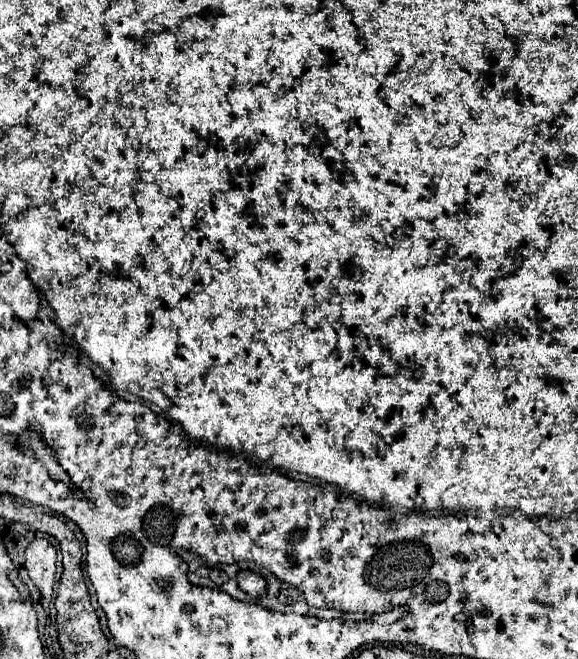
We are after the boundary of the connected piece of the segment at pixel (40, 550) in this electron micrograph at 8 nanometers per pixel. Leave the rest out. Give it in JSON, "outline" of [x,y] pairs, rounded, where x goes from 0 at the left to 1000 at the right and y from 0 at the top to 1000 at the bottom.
{"outline":[[[57,818],[43,836],[43,857],[54,882],[78,909],[92,906],[85,888],[95,885],[95,830],[81,818]]]}

